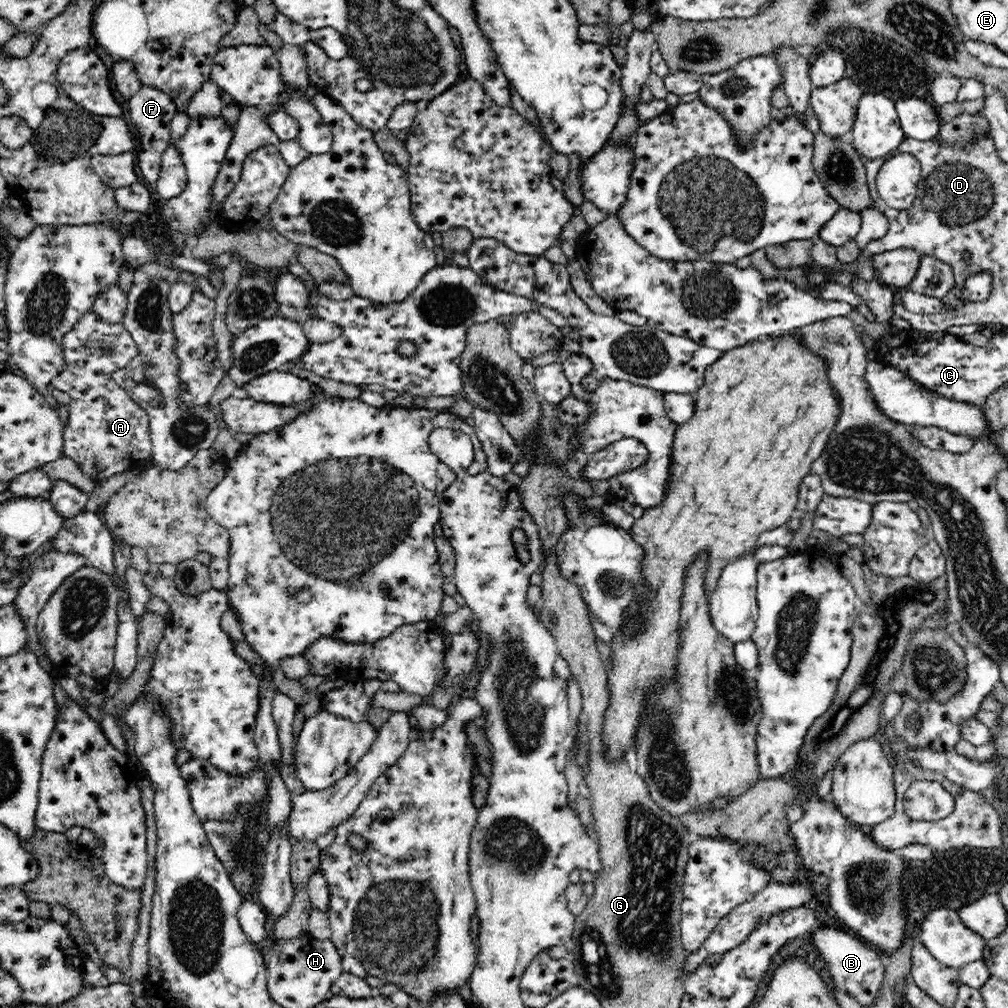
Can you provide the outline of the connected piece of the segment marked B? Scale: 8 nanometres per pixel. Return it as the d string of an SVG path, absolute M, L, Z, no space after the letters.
M824 928L824 930L816 930L814 932L814 940L816 946L822 950L824 960L828 962L828 970L834 978L836 988L844 991L856 999L856 1002L862 1006L868 1006L878 998L882 980L884 980L884 964L878 960L876 952L872 952L870 948L866 948L858 938L850 936L850 933L840 932L834 928Z

